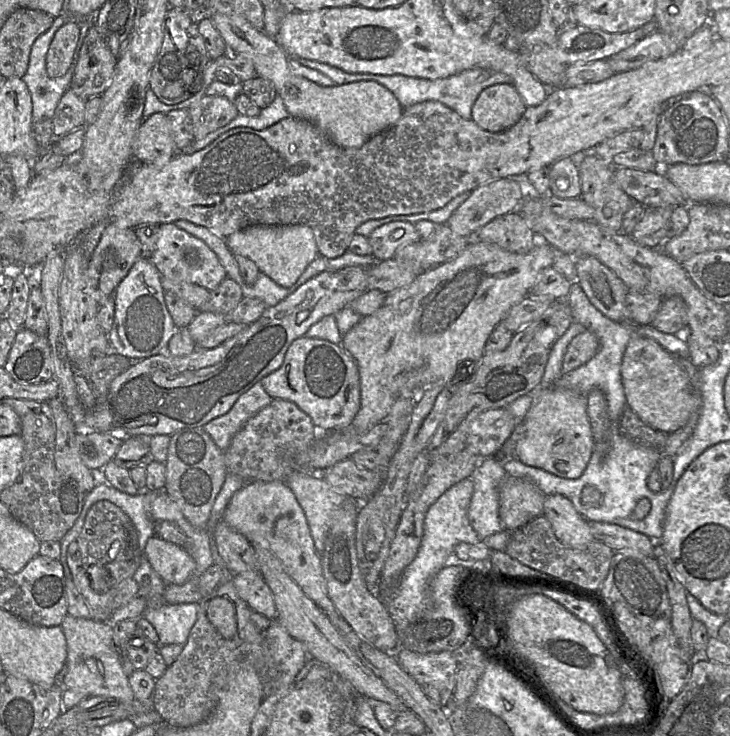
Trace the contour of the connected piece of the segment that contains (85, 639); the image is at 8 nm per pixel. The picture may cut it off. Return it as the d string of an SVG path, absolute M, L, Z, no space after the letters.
M67 614L61 623L67 645L67 657L65 661L66 674L61 679L63 688L82 690L89 696L111 697L123 703L134 700L134 693L128 681L128 677L122 668L122 657L113 641L113 625L116 623L100 622L94 619L77 618Z

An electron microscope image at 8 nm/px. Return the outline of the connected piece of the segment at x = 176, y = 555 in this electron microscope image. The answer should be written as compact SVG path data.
M157 536L148 539L143 553L166 584L183 584L195 573L195 561L185 548Z

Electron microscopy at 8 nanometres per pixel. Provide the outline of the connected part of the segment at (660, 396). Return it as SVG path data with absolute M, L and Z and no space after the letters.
M632 334L623 356L621 377L628 406L653 429L673 433L683 428L692 415L700 412L699 391L690 383L676 356L651 338Z

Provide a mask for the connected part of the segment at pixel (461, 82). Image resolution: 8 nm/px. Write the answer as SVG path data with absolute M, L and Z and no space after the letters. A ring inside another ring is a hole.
M290 57L295 59L300 64L316 70L332 81L336 83L336 85L348 84L351 82L357 81L375 81L380 85L387 88L389 91L393 93L396 99L399 101L402 108L407 108L414 104L424 102L424 101L438 101L445 106L449 107L457 114L459 114L462 118L467 120L472 120L472 107L477 100L480 93L487 87L506 83L512 84L513 79L502 72L493 71L485 68L473 68L464 70L460 73L451 75L446 78L440 79L424 79L424 78L416 78L409 77L400 74L394 75L379 75L379 74L370 74L370 73L348 73L334 66L317 62L314 60L308 60L300 57Z

